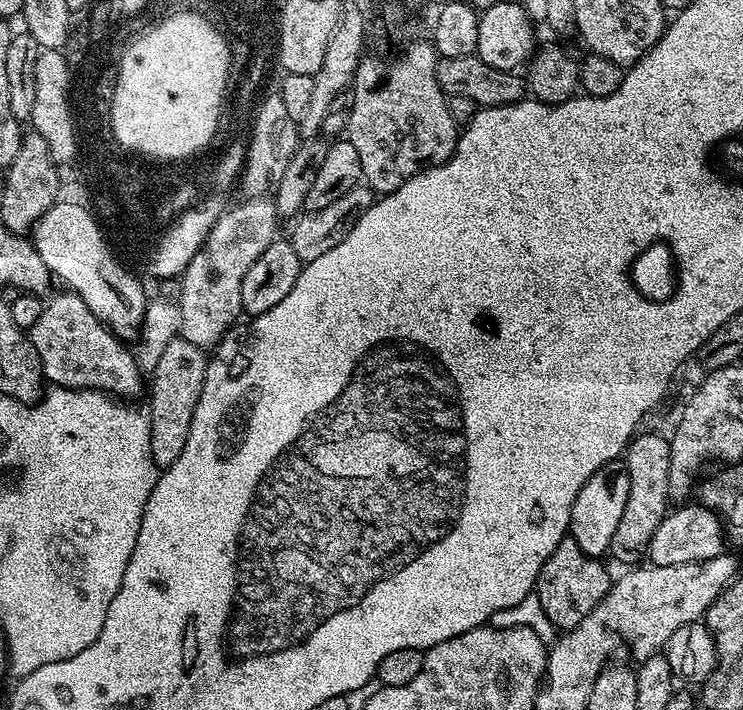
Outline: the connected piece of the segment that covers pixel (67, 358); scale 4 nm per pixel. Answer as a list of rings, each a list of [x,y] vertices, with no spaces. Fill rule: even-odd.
[[[64,290],[61,296],[56,296],[51,301],[50,299],[45,303],[42,314],[38,314],[38,322],[34,322],[34,326],[30,330],[30,339],[34,350],[38,350],[38,358],[40,359],[40,365],[44,371],[44,379],[49,385],[58,388],[91,388],[98,392],[107,392],[117,398],[132,398],[132,395],[140,388],[140,375],[142,375],[142,369],[137,362],[137,359],[127,352],[123,348],[121,337],[117,336],[112,328],[104,325],[94,314],[91,313],[90,307],[86,306],[86,302],[74,291]]]

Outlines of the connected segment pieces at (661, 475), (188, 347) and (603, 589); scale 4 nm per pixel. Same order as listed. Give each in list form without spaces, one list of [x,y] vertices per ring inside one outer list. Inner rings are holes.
[[[643,432],[633,436],[622,453],[624,469],[630,474],[630,498],[626,498],[626,506],[618,521],[618,530],[614,530],[610,549],[610,556],[624,564],[620,566],[636,566],[645,559],[650,538],[654,538],[654,530],[658,530],[662,518],[670,511],[669,437],[659,436],[656,432]]]
[[[177,338],[168,343],[166,350],[162,350],[161,358],[150,370],[152,393],[148,396],[146,411],[150,422],[150,454],[157,469],[169,468],[178,454],[182,454],[182,446],[186,446],[190,422],[194,422],[194,410],[202,394],[208,361],[205,349],[194,346],[194,342]]]
[[[566,538],[554,546],[554,554],[542,562],[542,570],[538,570],[534,595],[542,602],[542,610],[546,610],[546,618],[557,630],[567,630],[578,626],[602,598],[612,588],[613,573],[608,573],[600,565],[601,561],[595,556],[587,556],[571,538]]]

